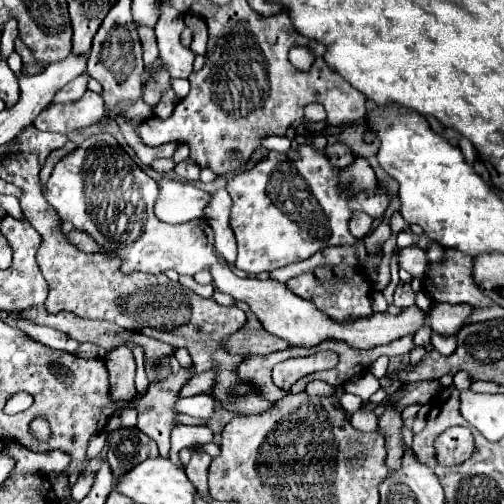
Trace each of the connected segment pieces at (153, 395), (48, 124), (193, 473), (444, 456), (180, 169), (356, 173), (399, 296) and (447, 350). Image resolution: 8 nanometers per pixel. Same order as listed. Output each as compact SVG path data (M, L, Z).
M180 369L178 375L170 375L164 381L150 385L144 397L130 401L138 409L140 429L158 443L162 457L168 457L170 431L176 425L174 419L178 413L174 411L174 401L178 399L180 387L192 377L192 373L192 369Z
M100 95L82 97L66 105L48 105L32 125L42 131L70 133L76 129L90 127L104 117L104 101Z
M192 451L190 463L184 467L188 479L198 487L202 495L208 495L208 465L212 457L204 451Z
M450 427L436 439L436 457L442 465L452 467L464 463L474 451L472 433L466 427Z
M190 159L176 163L174 171L182 181L198 181L198 175L200 175L200 167Z
M356 157L352 161L352 165L342 171L342 177L352 179L354 185L358 185L358 189L368 189L368 191L374 189L374 183L376 183L376 175L374 175L372 167L362 157Z
M398 283L396 291L394 291L394 305L398 309L406 309L406 307L414 305L414 291L408 283Z
M432 333L430 343L432 343L432 347L434 347L438 353L442 353L442 355L452 355L454 349L456 349L456 337L454 337L454 335L452 335L452 337L446 337L446 335L442 335L442 333Z

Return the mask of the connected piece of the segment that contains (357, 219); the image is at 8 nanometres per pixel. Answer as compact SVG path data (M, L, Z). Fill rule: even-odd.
M354 213L354 217L350 219L352 235L358 237L358 239L364 239L370 233L370 229L372 229L372 221L374 219L370 215L366 215L366 213Z

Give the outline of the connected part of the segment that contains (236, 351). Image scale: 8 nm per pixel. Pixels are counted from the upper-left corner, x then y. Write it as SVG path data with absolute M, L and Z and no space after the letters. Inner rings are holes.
M250 309L246 311L246 315L246 325L224 341L226 351L230 351L232 355L268 355L290 347L280 337L266 333L266 329L262 329L262 323L258 321L258 317L254 317L254 313L250 313Z

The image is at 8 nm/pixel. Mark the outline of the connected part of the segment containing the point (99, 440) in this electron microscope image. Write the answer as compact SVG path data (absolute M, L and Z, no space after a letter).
M105 431L94 434L88 443L87 460L88 462L99 456L106 445L107 433Z

